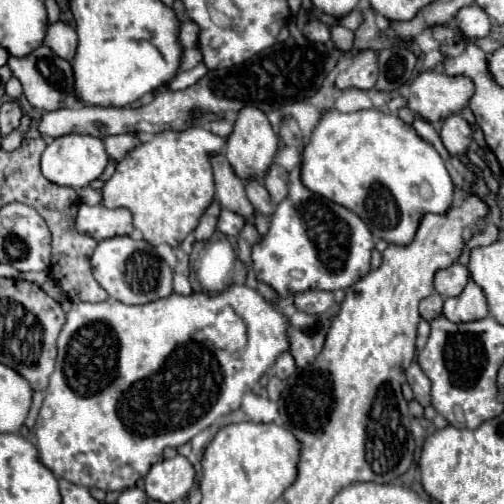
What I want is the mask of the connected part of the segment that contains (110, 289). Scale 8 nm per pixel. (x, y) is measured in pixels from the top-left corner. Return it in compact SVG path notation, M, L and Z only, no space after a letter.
M111 237L99 241L93 257L93 275L97 283L109 293L111 299L135 305L135 303L149 303L173 293L173 271L171 267L157 255L155 247L147 241L135 241L131 237Z

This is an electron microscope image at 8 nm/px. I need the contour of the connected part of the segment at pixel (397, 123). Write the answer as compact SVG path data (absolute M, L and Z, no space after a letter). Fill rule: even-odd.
M333 109L323 113L313 129L311 143L303 149L301 179L313 193L319 193L359 215L375 239L383 239L391 245L409 245L423 215L443 215L455 201L455 183L435 147L423 141L415 129L403 123L397 115L377 109L355 113L339 113Z

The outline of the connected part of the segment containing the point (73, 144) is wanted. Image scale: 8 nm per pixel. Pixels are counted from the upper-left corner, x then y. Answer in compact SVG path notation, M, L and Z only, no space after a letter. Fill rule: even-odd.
M71 133L71 135L63 135L63 137L49 141L47 149L41 155L41 173L55 185L81 189L81 187L87 187L91 181L95 181L105 171L107 161L109 157L99 137Z

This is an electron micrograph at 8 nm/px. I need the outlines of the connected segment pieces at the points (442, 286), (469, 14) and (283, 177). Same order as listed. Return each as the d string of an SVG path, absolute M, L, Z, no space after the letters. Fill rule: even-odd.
M453 263L447 269L441 269L435 273L435 291L445 299L455 297L463 291L467 281L469 281L467 267L461 263Z
M477 5L463 7L455 15L453 21L455 21L455 27L463 33L465 39L481 39L481 37L487 37L489 35L489 29L491 29L491 23L489 23L487 13L481 7L477 7Z
M271 165L269 173L267 173L265 179L263 179L263 185L267 187L267 191L269 191L269 195L271 195L271 201L273 201L275 205L281 203L281 201L287 197L287 177L289 177L289 173L287 173L283 167Z

